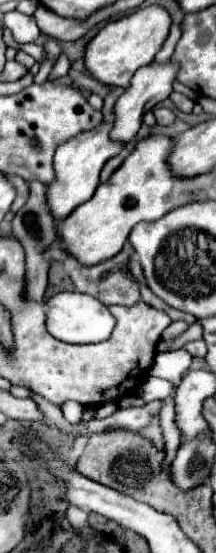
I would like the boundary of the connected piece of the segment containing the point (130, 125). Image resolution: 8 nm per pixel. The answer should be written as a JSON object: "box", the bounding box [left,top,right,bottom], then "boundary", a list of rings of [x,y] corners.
{"box":[110,61,178,145],"boundary":[[[168,61],[164,65],[146,65],[134,73],[130,87],[114,103],[114,117],[110,119],[112,121],[112,129],[110,129],[112,141],[126,145],[128,141],[134,139],[134,135],[138,133],[138,129],[142,125],[144,113],[150,111],[152,107],[156,107],[160,101],[168,99],[168,95],[172,93],[172,83],[176,79],[176,71],[178,71],[178,67]]]}

